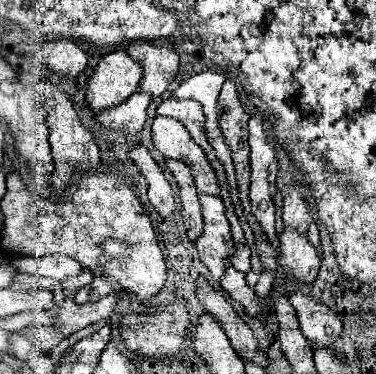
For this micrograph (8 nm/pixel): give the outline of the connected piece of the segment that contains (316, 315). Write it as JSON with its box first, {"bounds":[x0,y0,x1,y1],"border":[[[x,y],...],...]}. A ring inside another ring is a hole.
{"bounds":[290,290,342,348],"border":[[[296,290],[290,294],[290,304],[294,306],[294,310],[298,314],[300,330],[308,338],[312,348],[332,346],[332,342],[342,332],[340,316],[326,304],[312,300],[302,290]]]}

